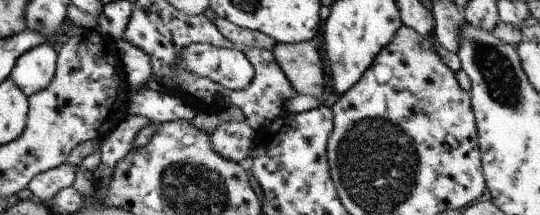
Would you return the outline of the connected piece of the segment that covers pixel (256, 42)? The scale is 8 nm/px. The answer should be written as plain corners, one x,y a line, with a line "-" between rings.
218,17
214,24
222,32
224,38
230,40
234,44
234,48
239,51
244,50
244,48
258,48
262,50
274,49
277,44
274,38
266,36
261,31
252,31
246,28
241,28
224,18

